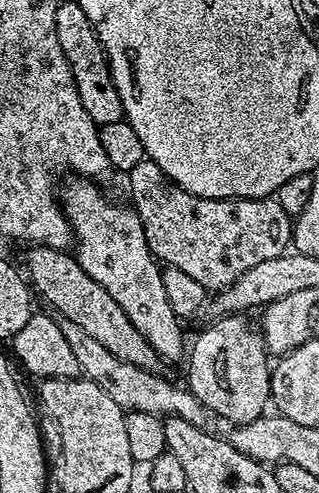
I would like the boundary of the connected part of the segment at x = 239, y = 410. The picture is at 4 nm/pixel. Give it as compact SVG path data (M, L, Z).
M221 315L210 329L192 338L187 353L189 382L187 388L201 400L210 414L246 425L259 419L270 404L269 378L271 357L265 348L262 330L245 315Z

